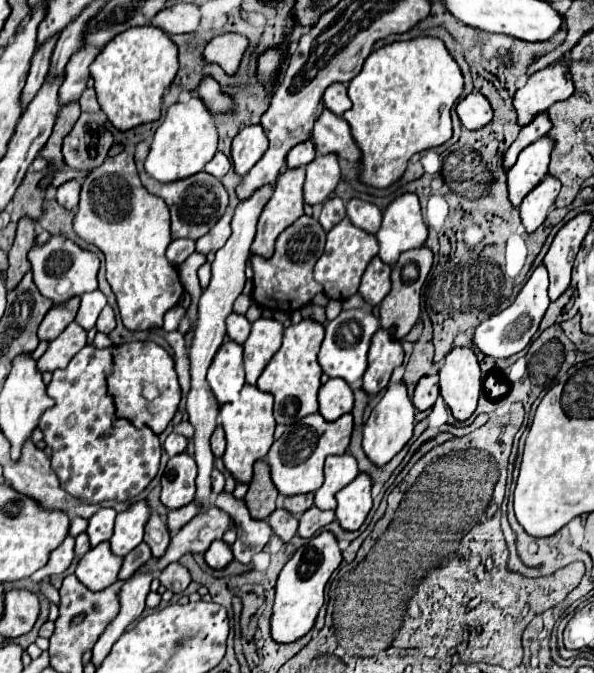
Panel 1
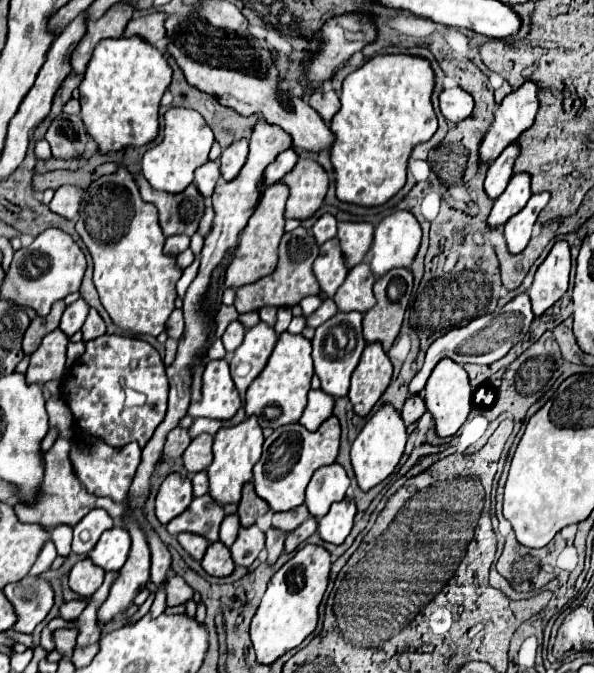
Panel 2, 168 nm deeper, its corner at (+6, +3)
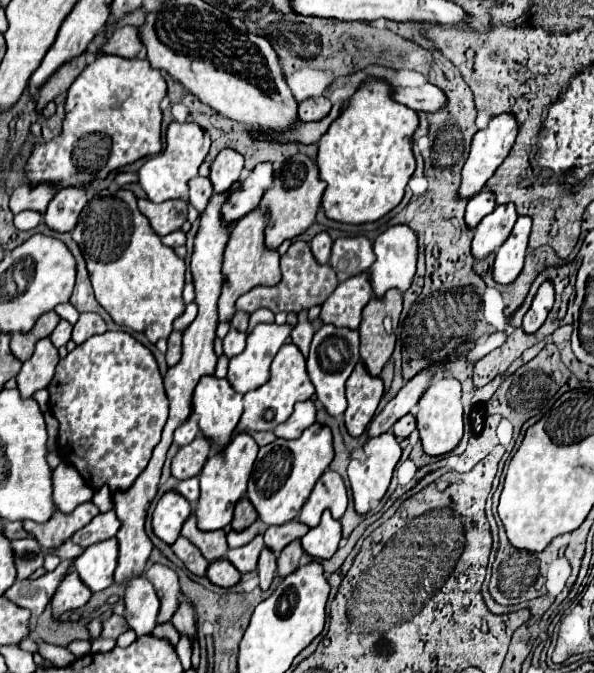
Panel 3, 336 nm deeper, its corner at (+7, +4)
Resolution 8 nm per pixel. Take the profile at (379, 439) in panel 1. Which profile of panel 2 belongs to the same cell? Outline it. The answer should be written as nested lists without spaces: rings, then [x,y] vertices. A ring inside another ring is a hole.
[[[382,405],[380,411],[376,411],[368,423],[364,425],[364,429],[360,431],[360,435],[356,437],[356,441],[352,443],[352,451],[350,451],[350,461],[352,461],[352,469],[358,481],[358,487],[362,491],[370,491],[372,487],[376,487],[378,483],[382,483],[388,475],[394,473],[404,447],[406,447],[406,425],[402,423],[402,417],[394,411],[392,405]]]

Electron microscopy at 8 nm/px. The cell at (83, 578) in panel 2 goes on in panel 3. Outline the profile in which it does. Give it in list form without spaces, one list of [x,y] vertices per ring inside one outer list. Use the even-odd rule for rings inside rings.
[[[69,572],[63,582],[59,584],[51,604],[53,604],[53,614],[59,616],[67,610],[75,610],[79,606],[85,606],[91,598],[91,590],[81,582],[77,572]]]

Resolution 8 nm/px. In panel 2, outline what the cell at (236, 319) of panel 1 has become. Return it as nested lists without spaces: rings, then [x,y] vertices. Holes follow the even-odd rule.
[[[232,321],[232,323],[228,325],[226,333],[222,335],[222,343],[224,343],[228,355],[230,355],[234,349],[240,347],[240,343],[244,341],[244,333],[246,333],[246,329],[244,329],[244,325],[242,325],[240,321]]]

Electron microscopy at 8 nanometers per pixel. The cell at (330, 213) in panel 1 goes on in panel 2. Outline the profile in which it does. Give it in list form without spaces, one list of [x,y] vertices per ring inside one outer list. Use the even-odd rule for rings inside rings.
[[[330,213],[322,215],[322,217],[314,223],[312,233],[314,233],[314,239],[316,239],[318,245],[326,243],[328,239],[334,239],[334,237],[336,237],[336,219],[334,219]]]

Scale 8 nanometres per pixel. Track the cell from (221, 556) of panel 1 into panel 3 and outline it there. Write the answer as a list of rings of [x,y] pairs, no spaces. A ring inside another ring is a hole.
[[[221,558],[221,562],[211,562],[211,564],[209,564],[209,568],[207,568],[207,578],[209,578],[213,584],[217,584],[217,586],[229,588],[229,586],[233,586],[233,584],[239,582],[241,574],[235,570],[235,566],[233,566],[229,560]]]

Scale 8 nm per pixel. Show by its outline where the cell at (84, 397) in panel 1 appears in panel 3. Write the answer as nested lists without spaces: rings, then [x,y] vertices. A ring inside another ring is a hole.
[[[101,486],[101,490],[95,490],[93,494],[93,504],[101,510],[101,512],[107,512],[113,508],[113,494],[109,490],[109,486]]]

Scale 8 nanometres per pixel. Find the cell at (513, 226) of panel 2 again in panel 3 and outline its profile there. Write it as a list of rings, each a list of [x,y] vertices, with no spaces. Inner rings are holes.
[[[519,216],[511,234],[509,234],[509,238],[497,250],[495,266],[493,266],[495,282],[509,284],[519,276],[519,272],[523,268],[523,258],[525,258],[525,252],[527,252],[529,230],[531,230],[531,218]]]

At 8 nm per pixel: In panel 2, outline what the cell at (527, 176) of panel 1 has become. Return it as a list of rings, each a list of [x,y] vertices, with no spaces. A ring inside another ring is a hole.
[[[514,175],[506,187],[506,191],[494,201],[492,213],[488,217],[488,227],[498,229],[502,227],[512,215],[522,211],[522,207],[530,199],[530,175]]]

